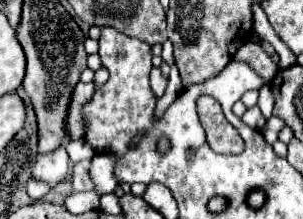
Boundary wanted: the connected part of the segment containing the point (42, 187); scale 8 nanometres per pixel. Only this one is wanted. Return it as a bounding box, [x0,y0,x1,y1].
[27,179,49,199]

